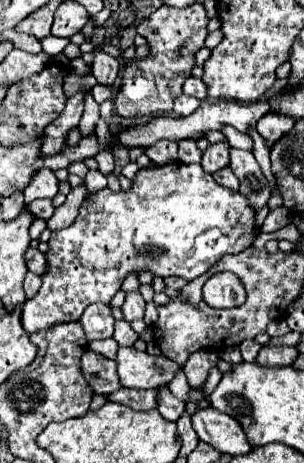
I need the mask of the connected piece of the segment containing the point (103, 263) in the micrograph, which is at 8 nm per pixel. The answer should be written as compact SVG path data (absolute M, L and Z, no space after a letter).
M171 163L161 167L147 167L137 173L131 191L113 193L109 187L85 197L75 223L67 229L53 231L49 239L47 261L49 269L41 277L43 285L31 301L23 303L23 327L27 333L45 331L55 323L79 321L81 313L91 303L111 303L113 295L121 289L127 273L151 271L159 277L183 277L187 281L203 275L223 255L237 255L249 249L261 227L255 223L255 209L239 193L225 189L207 175L201 165Z

